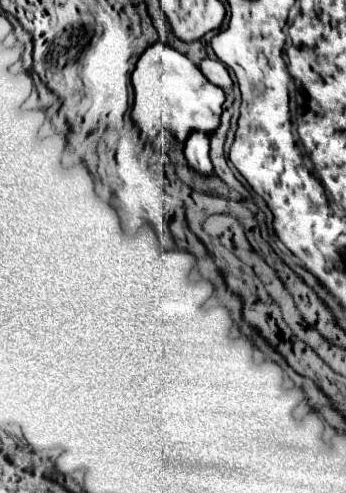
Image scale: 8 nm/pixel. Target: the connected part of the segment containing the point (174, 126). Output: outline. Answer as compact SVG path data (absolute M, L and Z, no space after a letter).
M161 41L151 45L137 61L131 81L135 89L135 105L133 105L133 121L137 121L135 125L159 125L155 129L143 127L141 131L145 135L155 137L157 131L165 125L179 141L185 141L193 131L213 133L217 129L225 93L217 85L207 83L199 67L193 65L185 55L181 55L173 47Z

